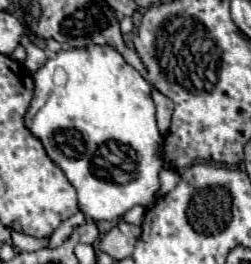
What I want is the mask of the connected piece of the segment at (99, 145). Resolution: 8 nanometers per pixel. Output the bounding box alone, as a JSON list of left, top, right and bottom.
[26,46,162,220]

